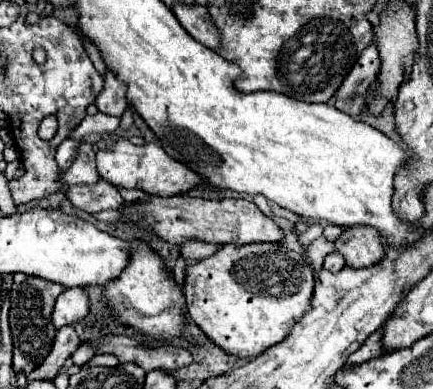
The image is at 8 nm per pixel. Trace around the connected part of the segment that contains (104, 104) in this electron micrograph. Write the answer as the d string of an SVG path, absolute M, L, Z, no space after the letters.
M109 68L105 70L105 86L101 90L101 94L95 100L95 106L99 108L99 112L105 114L113 114L113 116L121 116L123 110L127 108L127 86L125 82L121 82Z

